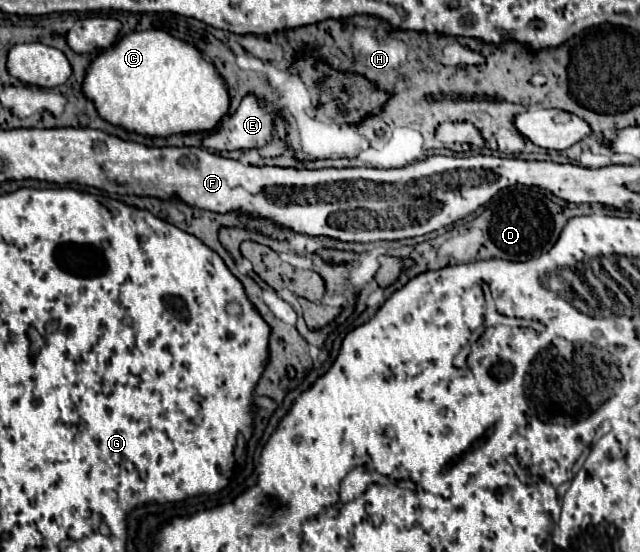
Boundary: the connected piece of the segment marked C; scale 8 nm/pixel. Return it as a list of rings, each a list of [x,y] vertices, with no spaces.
[[[161,29],[127,33],[119,37],[113,47],[97,53],[85,69],[81,93],[95,105],[101,119],[143,137],[213,131],[213,127],[217,127],[217,123],[221,123],[221,119],[229,113],[231,105],[225,81],[217,75],[217,71],[213,71],[213,63],[209,63],[209,59],[201,59],[201,51],[197,51],[197,47],[189,47],[189,43],[181,43],[181,39],[173,39],[173,35]]]

